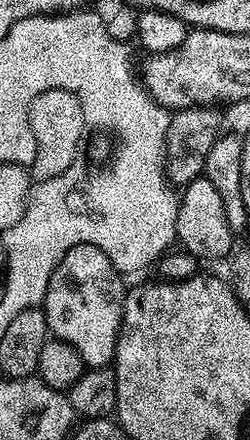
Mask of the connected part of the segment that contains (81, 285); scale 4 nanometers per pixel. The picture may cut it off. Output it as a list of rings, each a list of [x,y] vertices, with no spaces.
[[[76,245],[59,259],[47,283],[43,308],[49,332],[56,340],[75,347],[86,366],[109,367],[114,364],[127,292],[121,281],[122,274],[99,247]]]

